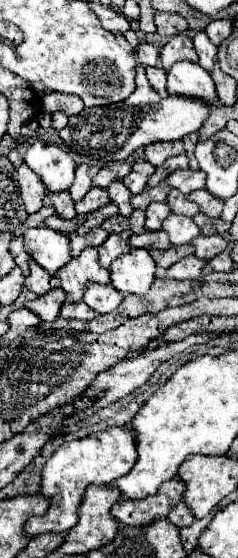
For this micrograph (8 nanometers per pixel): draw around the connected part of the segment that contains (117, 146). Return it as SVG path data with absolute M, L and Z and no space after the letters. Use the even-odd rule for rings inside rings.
M136 67L136 88L129 99L121 101L121 105L105 105L83 109L79 115L69 117L69 123L59 131L61 141L79 155L97 159L97 161L125 161L137 149L159 143L159 141L177 141L185 135L199 131L211 107L201 105L201 101L189 101L187 97L167 97L159 99L157 91L149 85L146 68Z

